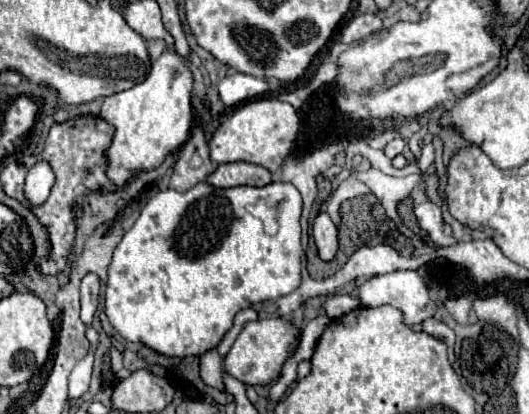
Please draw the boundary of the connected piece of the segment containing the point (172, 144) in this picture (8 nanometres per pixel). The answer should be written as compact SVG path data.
M165 35L165 41L169 45L169 51L165 51L153 63L147 79L127 91L105 97L101 105L99 117L115 127L111 147L107 147L103 153L107 161L107 177L119 189L125 187L131 177L161 167L165 157L179 149L179 145L183 145L191 133L193 75L187 69L185 59L175 53L173 39Z

